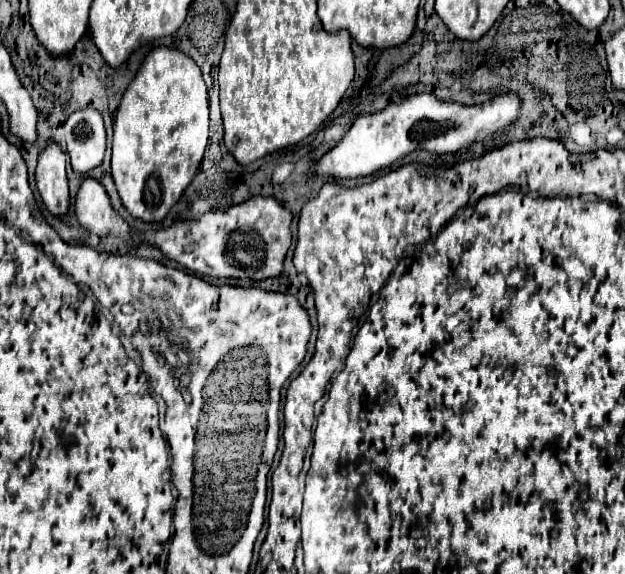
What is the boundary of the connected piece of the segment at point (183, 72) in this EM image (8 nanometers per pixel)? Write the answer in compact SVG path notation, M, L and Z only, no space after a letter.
M154 48L114 116L112 178L126 210L144 222L160 222L200 168L208 140L208 92L196 62L174 48Z

